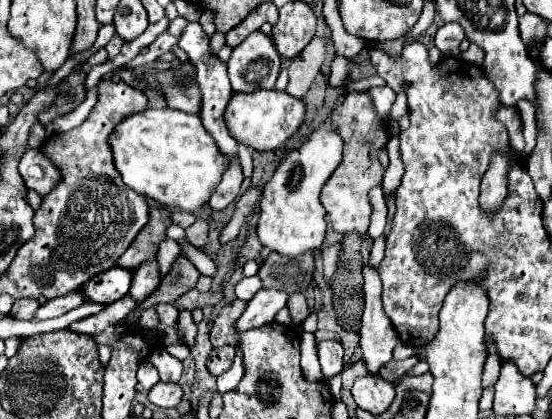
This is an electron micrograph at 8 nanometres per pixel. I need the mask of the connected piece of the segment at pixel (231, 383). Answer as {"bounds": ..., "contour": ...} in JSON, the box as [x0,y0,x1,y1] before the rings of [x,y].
{"bounds":[218,352,243,392],"contour":[[[236,352],[236,356],[234,356],[234,364],[230,366],[230,370],[226,370],[224,374],[218,376],[218,390],[220,390],[220,392],[235,390],[238,384],[240,384],[240,378],[242,378],[243,375],[242,352]]]}

